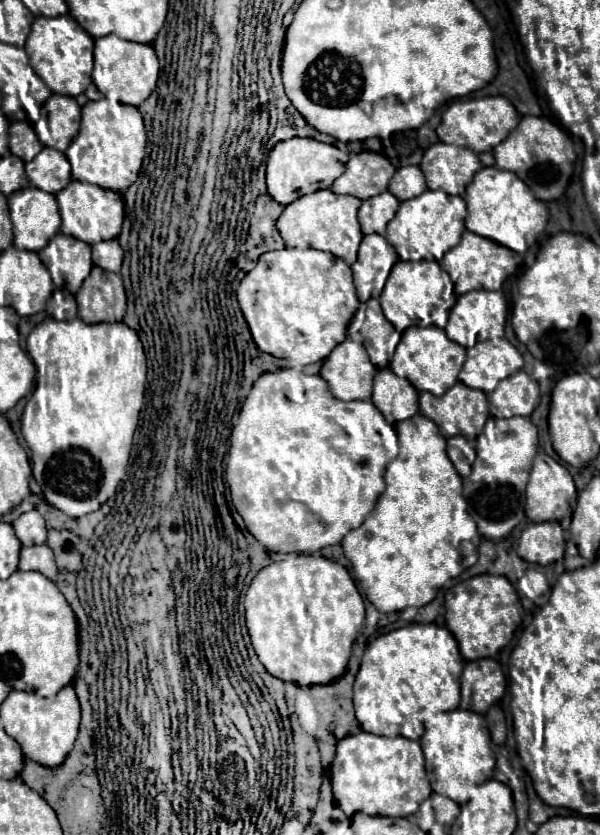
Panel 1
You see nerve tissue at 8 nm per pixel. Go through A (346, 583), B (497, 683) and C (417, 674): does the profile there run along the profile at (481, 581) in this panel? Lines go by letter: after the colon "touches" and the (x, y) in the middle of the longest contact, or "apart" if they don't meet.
A: apart
B: touches (480, 658)
C: touches (455, 640)

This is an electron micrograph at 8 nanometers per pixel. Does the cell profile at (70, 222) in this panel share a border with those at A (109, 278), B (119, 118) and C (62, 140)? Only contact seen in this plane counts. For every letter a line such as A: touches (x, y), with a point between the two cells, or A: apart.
A: apart
B: touches (97, 185)
C: apart

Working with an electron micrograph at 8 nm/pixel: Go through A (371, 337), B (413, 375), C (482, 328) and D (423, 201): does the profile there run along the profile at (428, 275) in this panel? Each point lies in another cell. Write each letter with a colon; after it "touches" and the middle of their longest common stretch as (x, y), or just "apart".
A: touches (387, 318)
B: touches (422, 326)
C: touches (449, 312)
D: touches (419, 260)

